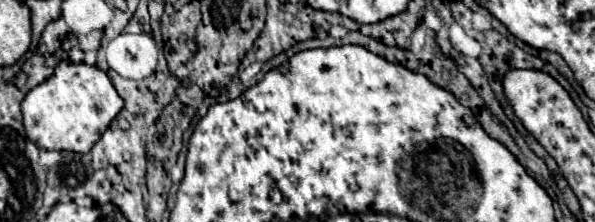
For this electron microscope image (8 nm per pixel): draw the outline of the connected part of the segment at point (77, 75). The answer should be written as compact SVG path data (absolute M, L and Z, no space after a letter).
M60 63L54 75L34 87L22 101L26 137L40 149L88 153L106 131L110 121L120 113L124 101L112 87L108 75L86 63Z

